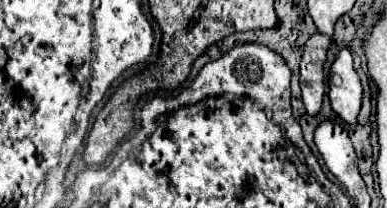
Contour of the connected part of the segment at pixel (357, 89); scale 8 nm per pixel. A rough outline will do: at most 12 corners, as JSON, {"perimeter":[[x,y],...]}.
{"perimeter":[[349,49],[339,51],[329,81],[335,115],[357,125],[363,85]]}

